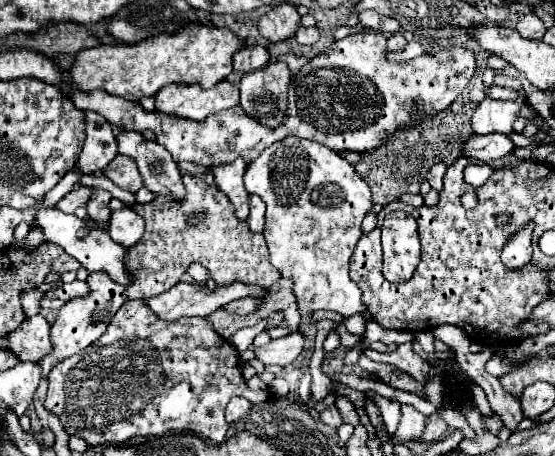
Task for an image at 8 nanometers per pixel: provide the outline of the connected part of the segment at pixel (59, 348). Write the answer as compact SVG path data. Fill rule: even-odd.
M90 272L86 284L90 286L90 292L86 296L80 298L72 298L68 300L60 312L58 318L50 330L50 340L54 346L54 352L50 352L46 358L40 360L40 368L42 368L42 376L48 376L50 368L58 362L64 360L80 350L84 350L86 346L90 346L94 340L98 340L98 336L102 336L102 332L106 332L114 312L126 302L126 294L124 294L124 286L114 282L106 272Z

